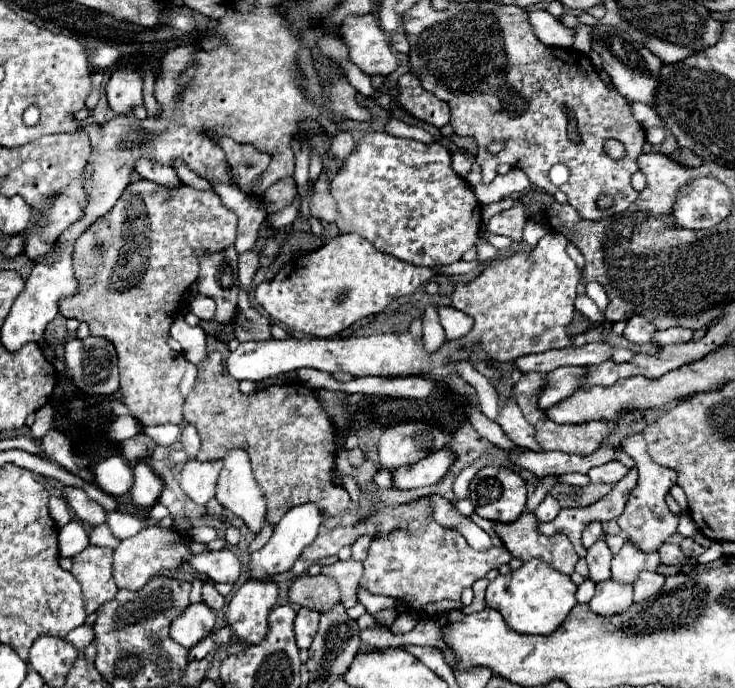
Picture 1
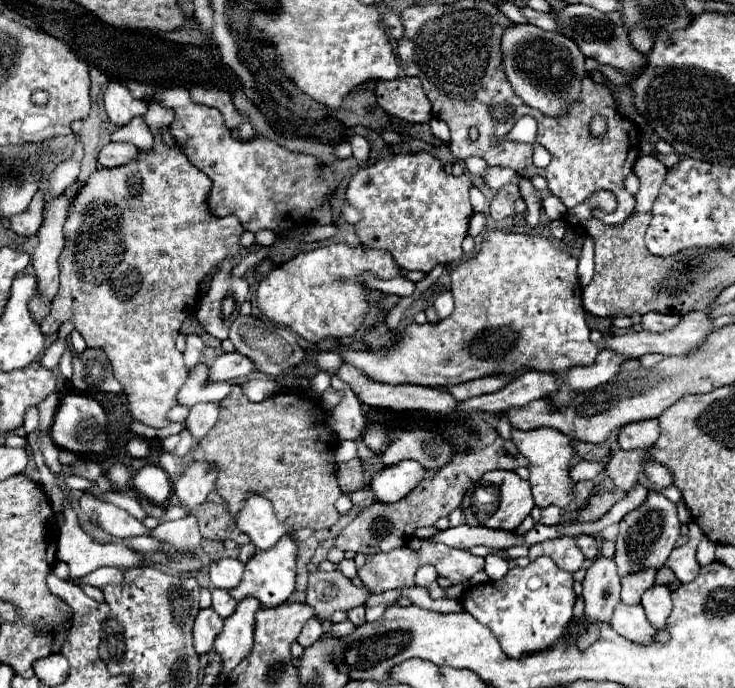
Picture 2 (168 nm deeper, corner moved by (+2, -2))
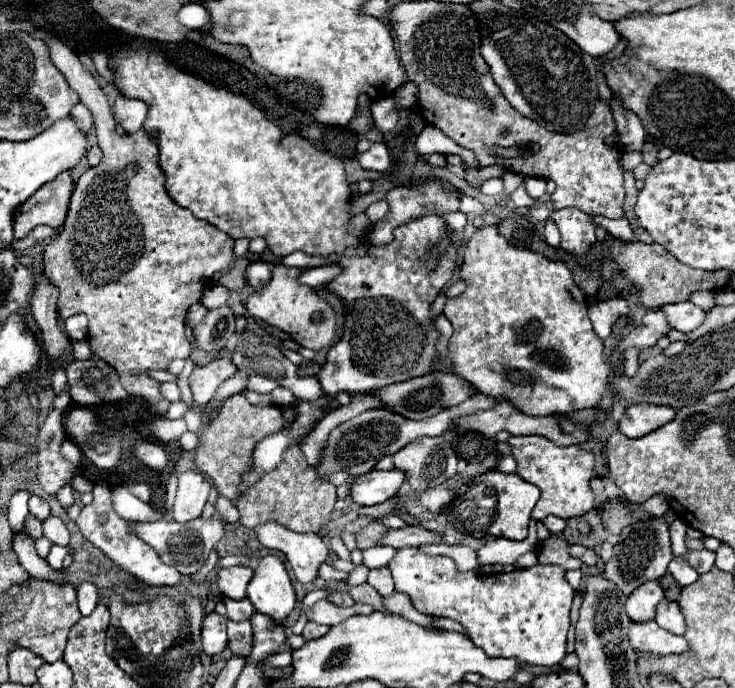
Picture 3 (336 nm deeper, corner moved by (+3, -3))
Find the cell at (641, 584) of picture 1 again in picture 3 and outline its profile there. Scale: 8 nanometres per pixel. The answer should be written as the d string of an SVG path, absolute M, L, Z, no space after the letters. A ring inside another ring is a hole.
M662 600L658 604L658 610L656 610L656 624L672 634L684 634L686 626L684 626L684 618L680 614L680 608L676 606L676 602L670 602L670 600Z

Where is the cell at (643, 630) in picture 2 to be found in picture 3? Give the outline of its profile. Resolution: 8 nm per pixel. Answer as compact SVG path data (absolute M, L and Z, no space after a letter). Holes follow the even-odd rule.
M654 620L650 622L630 622L630 644L634 650L654 652L654 654L680 654L688 648L682 636L674 636L662 630Z

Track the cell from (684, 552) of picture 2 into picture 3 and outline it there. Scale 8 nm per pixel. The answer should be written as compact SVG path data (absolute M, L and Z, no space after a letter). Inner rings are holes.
M676 556L670 566L668 566L668 572L674 576L674 580L680 584L680 586L688 586L692 582L698 580L698 572L686 562L684 556Z

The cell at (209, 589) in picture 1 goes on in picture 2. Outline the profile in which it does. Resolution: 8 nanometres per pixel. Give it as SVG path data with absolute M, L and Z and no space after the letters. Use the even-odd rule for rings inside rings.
M213 589L211 595L213 595L213 605L211 605L211 607L213 607L223 619L227 619L231 613L235 613L237 601L235 601L225 589Z

